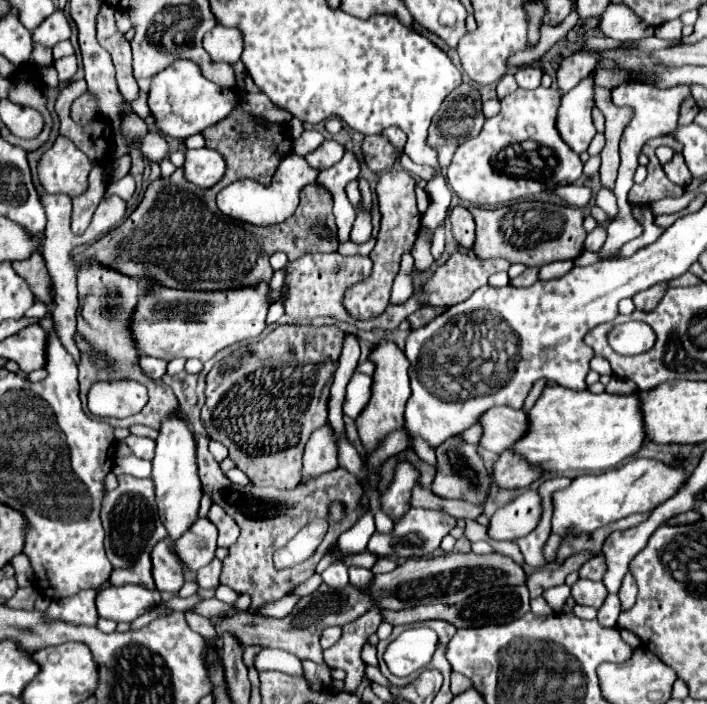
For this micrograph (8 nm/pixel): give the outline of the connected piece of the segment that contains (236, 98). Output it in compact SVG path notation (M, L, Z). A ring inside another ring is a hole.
M176 60L174 64L170 64L152 78L148 104L156 118L156 126L162 134L172 138L188 138L224 120L240 104L240 94L238 90L222 88L206 80L196 62Z

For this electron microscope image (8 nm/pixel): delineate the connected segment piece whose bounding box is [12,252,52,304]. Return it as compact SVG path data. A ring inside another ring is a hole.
M34 252L30 258L20 260L20 262L12 262L12 268L16 270L18 276L22 276L28 284L28 288L32 290L34 298L48 304L52 300L50 294L50 276L46 272L46 264L40 252Z

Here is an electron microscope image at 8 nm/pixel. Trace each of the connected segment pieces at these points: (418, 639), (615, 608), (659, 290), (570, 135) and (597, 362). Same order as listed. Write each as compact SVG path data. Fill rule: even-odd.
M410 628L392 640L384 652L384 662L394 676L410 676L424 668L436 650L436 632L430 628Z
M610 594L606 598L606 602L602 604L602 608L598 610L598 622L604 624L604 626L616 626L616 620L622 612L622 604L620 604L620 598L616 594Z
M660 282L660 284L656 284L656 286L652 286L652 288L644 290L644 292L638 292L632 298L634 304L636 304L636 310L642 310L642 312L654 310L660 304L666 290L668 290L668 282Z
M594 76L584 78L576 88L562 96L556 128L562 140L574 150L584 152L590 140L596 134L592 124L592 108L594 108Z
M594 356L594 358L590 360L590 368L592 368L592 370L596 370L598 374L612 376L612 368L610 368L608 360L604 360L604 358L600 358L600 356Z

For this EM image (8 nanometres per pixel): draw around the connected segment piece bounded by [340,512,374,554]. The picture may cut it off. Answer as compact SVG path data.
M368 512L368 516L364 516L364 520L356 524L356 528L350 528L346 534L340 536L342 550L348 554L364 552L368 544L368 536L372 536L372 532L374 532L374 518L372 518L372 512Z

